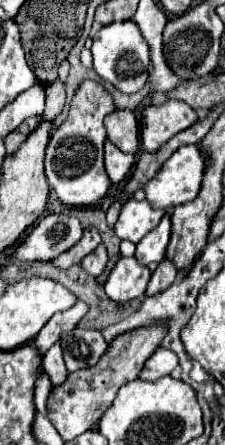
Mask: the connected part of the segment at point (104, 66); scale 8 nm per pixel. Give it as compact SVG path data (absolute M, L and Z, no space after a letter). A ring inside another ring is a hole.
M133 20L113 22L103 26L93 38L93 70L117 90L125 94L133 94L141 90L149 78L149 46Z

